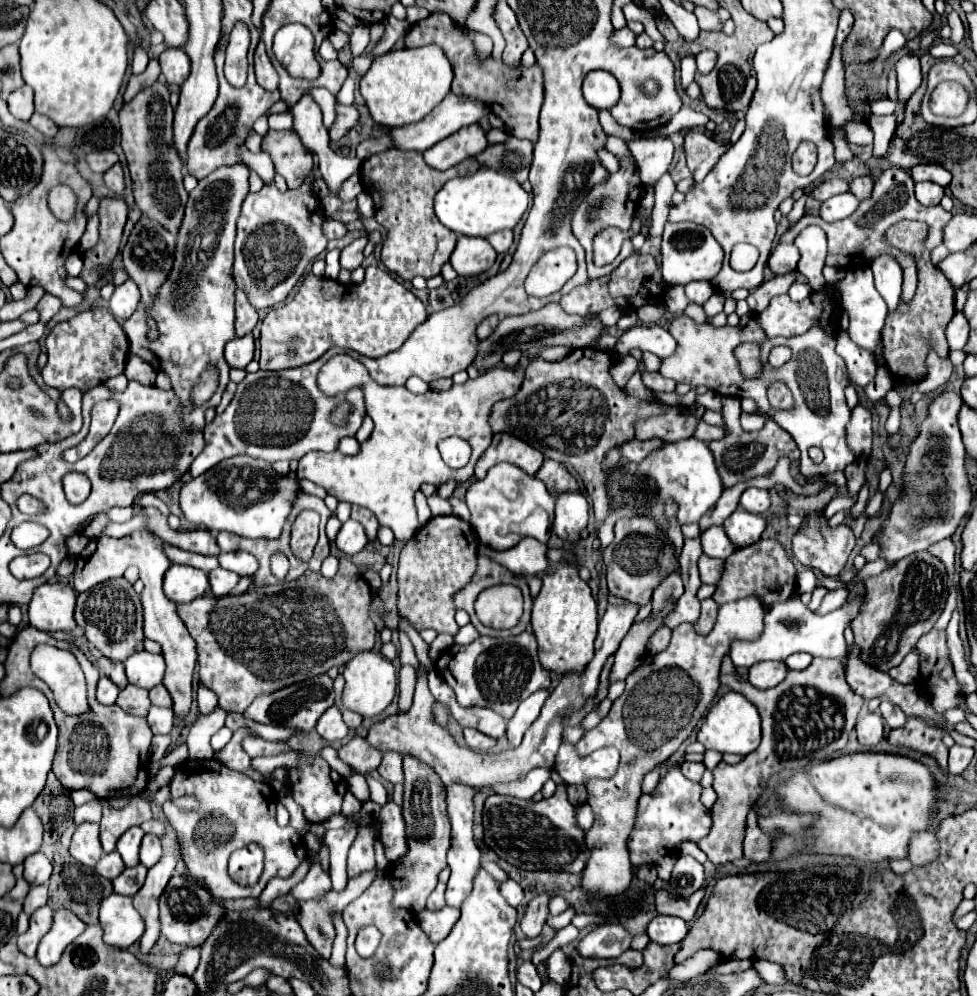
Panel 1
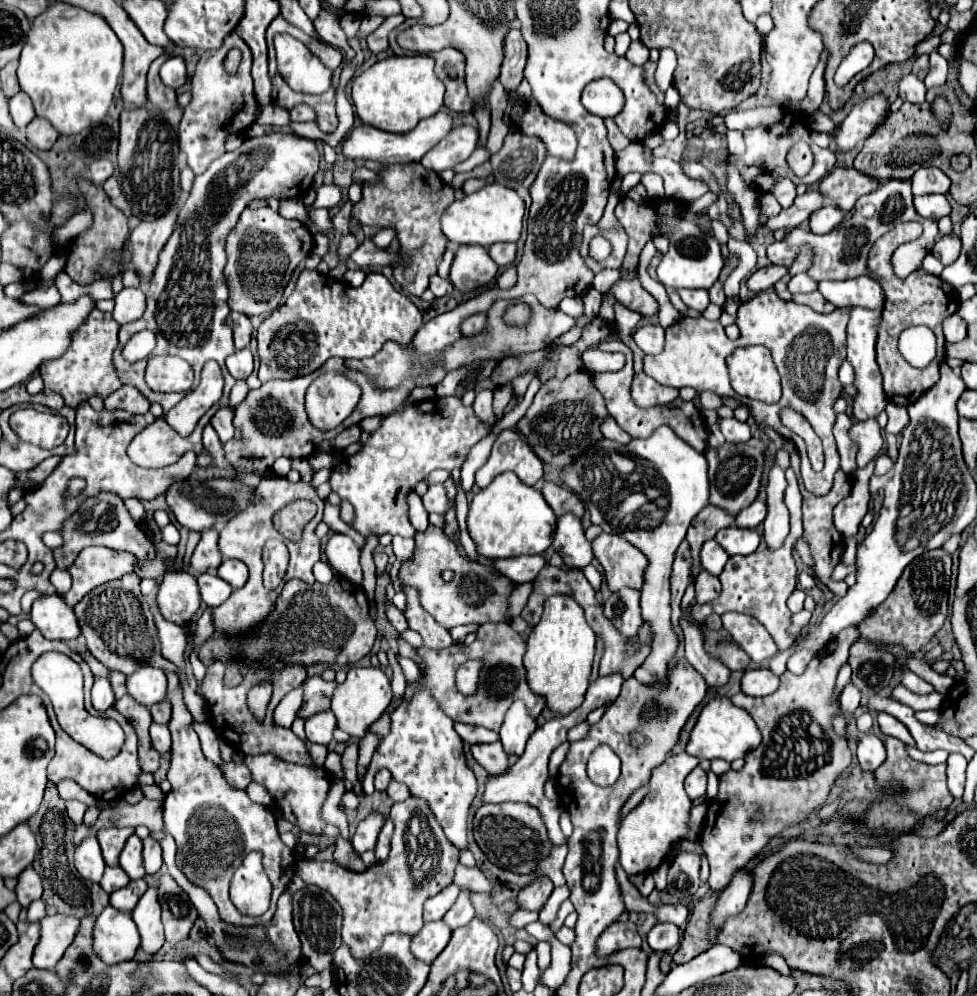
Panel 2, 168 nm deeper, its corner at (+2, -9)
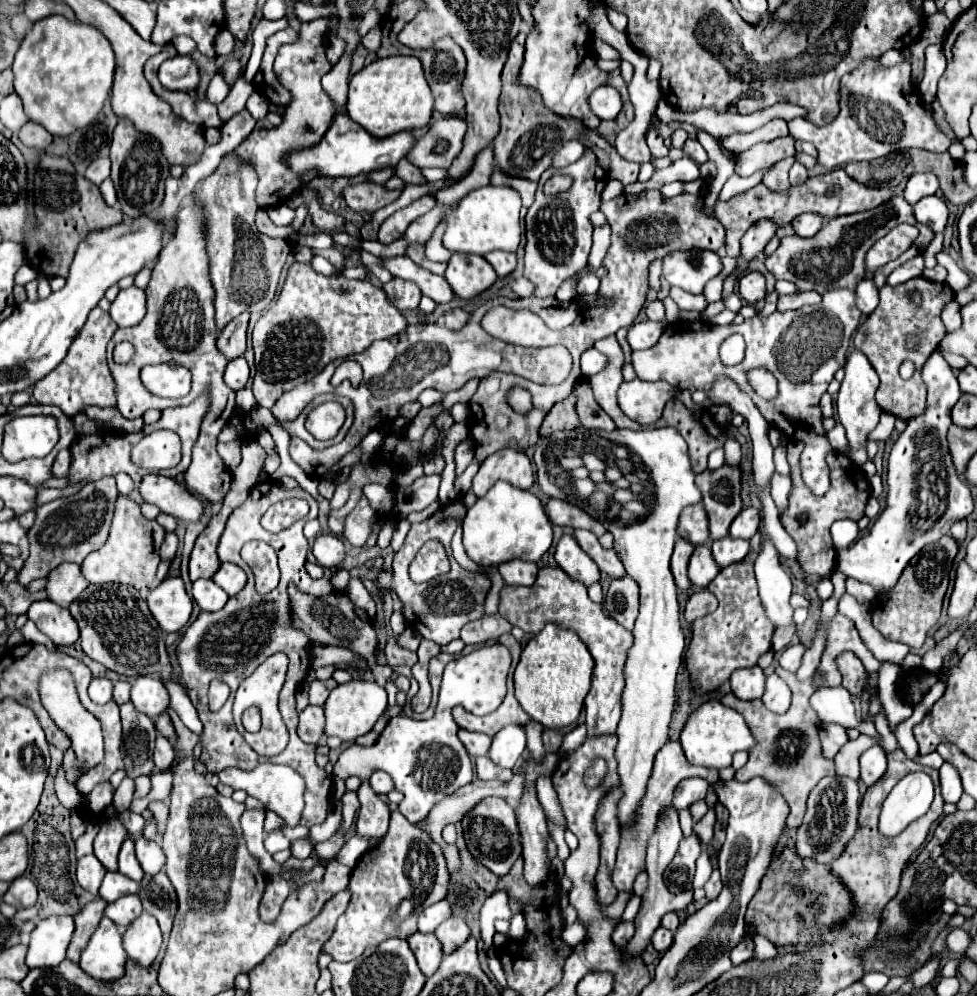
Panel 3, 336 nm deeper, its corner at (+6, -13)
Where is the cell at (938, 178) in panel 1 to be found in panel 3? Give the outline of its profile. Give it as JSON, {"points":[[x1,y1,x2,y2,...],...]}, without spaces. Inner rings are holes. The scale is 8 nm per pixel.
{"points":[[916,172,908,178,908,184,904,188,904,198,910,204,916,204,920,198,936,194,938,188,940,188,938,178,932,172]]}

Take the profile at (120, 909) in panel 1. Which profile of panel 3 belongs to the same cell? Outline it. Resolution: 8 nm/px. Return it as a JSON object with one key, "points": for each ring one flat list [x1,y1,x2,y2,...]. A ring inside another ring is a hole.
{"points":[[104,916,88,946,82,950,80,968,94,978,114,980,124,974,126,960,128,956,122,946,122,930]]}

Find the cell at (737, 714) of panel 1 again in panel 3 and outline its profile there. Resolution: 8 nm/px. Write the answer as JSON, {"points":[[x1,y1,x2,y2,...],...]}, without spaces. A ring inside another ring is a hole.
{"points":[[708,700,698,710,694,710,680,734,680,744,684,748,686,758,692,764,706,768,728,768,732,764,732,756,740,750,754,748,756,740,746,724,746,720,732,708,724,706,720,700]]}

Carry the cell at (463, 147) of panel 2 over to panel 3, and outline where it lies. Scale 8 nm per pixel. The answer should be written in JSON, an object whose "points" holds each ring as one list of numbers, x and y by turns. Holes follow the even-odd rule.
{"points":[[448,116,430,126,430,130,418,140,418,146,410,150,408,160,418,168,448,168,452,160,462,152,462,140,466,134,466,122,458,116]]}

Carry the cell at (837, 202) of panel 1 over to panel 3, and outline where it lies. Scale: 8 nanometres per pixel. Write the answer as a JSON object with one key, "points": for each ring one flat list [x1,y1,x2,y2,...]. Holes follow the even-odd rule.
{"points":[[800,214,792,220,792,226,794,226,798,236,810,238,810,236,820,232,820,228,824,226,824,218,818,214]]}

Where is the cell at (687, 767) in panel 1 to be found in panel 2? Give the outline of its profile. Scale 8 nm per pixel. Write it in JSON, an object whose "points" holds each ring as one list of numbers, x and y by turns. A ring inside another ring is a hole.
{"points":[[694,768,684,780,684,790,692,800,704,796,706,794,706,772,702,768]]}

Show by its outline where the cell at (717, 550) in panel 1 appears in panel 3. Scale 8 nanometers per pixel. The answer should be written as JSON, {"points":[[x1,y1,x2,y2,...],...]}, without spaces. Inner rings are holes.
{"points":[[708,544,696,546,694,554,690,558,690,564,688,564,688,576,690,576,692,584,696,588,706,588,716,578,718,572,720,572,720,568,718,568,716,560,712,558,710,546]]}

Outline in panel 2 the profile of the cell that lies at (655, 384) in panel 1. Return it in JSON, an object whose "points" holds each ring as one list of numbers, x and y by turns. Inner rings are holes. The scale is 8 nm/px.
{"points":[[636,374,632,382,632,400,640,408,652,408,662,406,678,398,678,390,672,386,662,386,654,378,646,374]]}

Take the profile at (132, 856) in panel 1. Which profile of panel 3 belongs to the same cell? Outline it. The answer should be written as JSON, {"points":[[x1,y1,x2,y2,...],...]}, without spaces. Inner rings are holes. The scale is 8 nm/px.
{"points":[[126,838,122,844,120,856,118,856,118,870,136,882,140,882,144,878,144,872,136,860,136,854,134,854,134,840,132,838]]}

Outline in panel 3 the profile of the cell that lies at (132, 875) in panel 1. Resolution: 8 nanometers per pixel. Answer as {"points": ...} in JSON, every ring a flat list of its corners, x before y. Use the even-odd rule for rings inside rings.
{"points":[[130,894,116,902,110,902,104,910,104,916,108,916,114,924,126,928,140,912,142,912,142,902,140,902,138,894]]}

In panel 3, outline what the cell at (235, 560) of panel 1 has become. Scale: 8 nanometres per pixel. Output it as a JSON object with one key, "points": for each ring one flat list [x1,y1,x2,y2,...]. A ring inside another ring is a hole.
{"points":[[222,564,212,578,228,596,236,596,246,586,246,574,238,564]]}

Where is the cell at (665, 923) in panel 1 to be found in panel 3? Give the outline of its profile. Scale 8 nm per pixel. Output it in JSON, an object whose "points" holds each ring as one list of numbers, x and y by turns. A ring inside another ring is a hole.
{"points":[[662,926,652,934,652,946,656,952,666,952,672,946,672,942,674,942,674,934]]}

